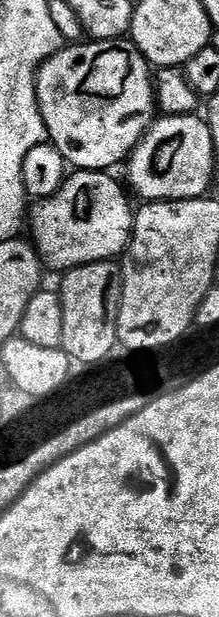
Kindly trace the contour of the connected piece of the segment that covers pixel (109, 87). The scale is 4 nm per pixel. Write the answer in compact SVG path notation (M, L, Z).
M127 37L106 40L105 42L88 40L83 44L65 45L57 54L47 58L40 66L40 72L36 75L36 95L42 112L42 120L48 129L51 145L55 146L58 153L64 157L65 163L76 170L102 170L108 172L113 169L111 166L116 166L119 162L121 165L128 155L132 153L132 149L144 139L144 133L148 131L148 127L152 125L158 114L153 71L150 69L148 61L138 52L136 45Z

